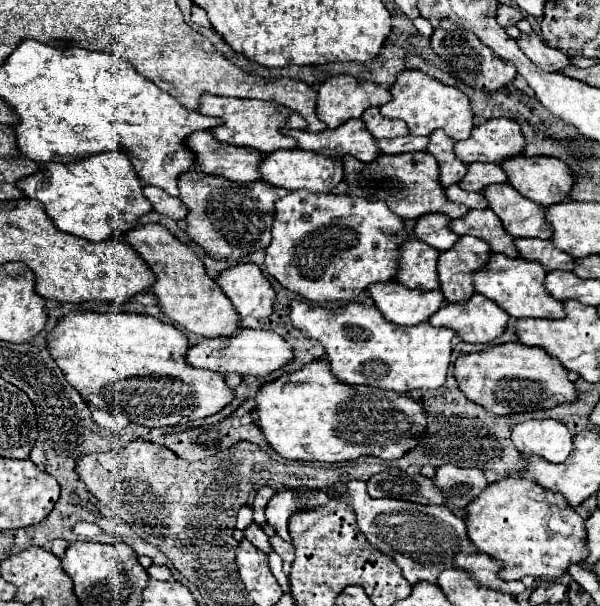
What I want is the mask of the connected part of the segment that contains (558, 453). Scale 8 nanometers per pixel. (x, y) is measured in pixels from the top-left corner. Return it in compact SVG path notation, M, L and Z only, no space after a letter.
M555 419L517 423L511 439L521 453L535 453L551 463L561 463L571 453L571 433Z

